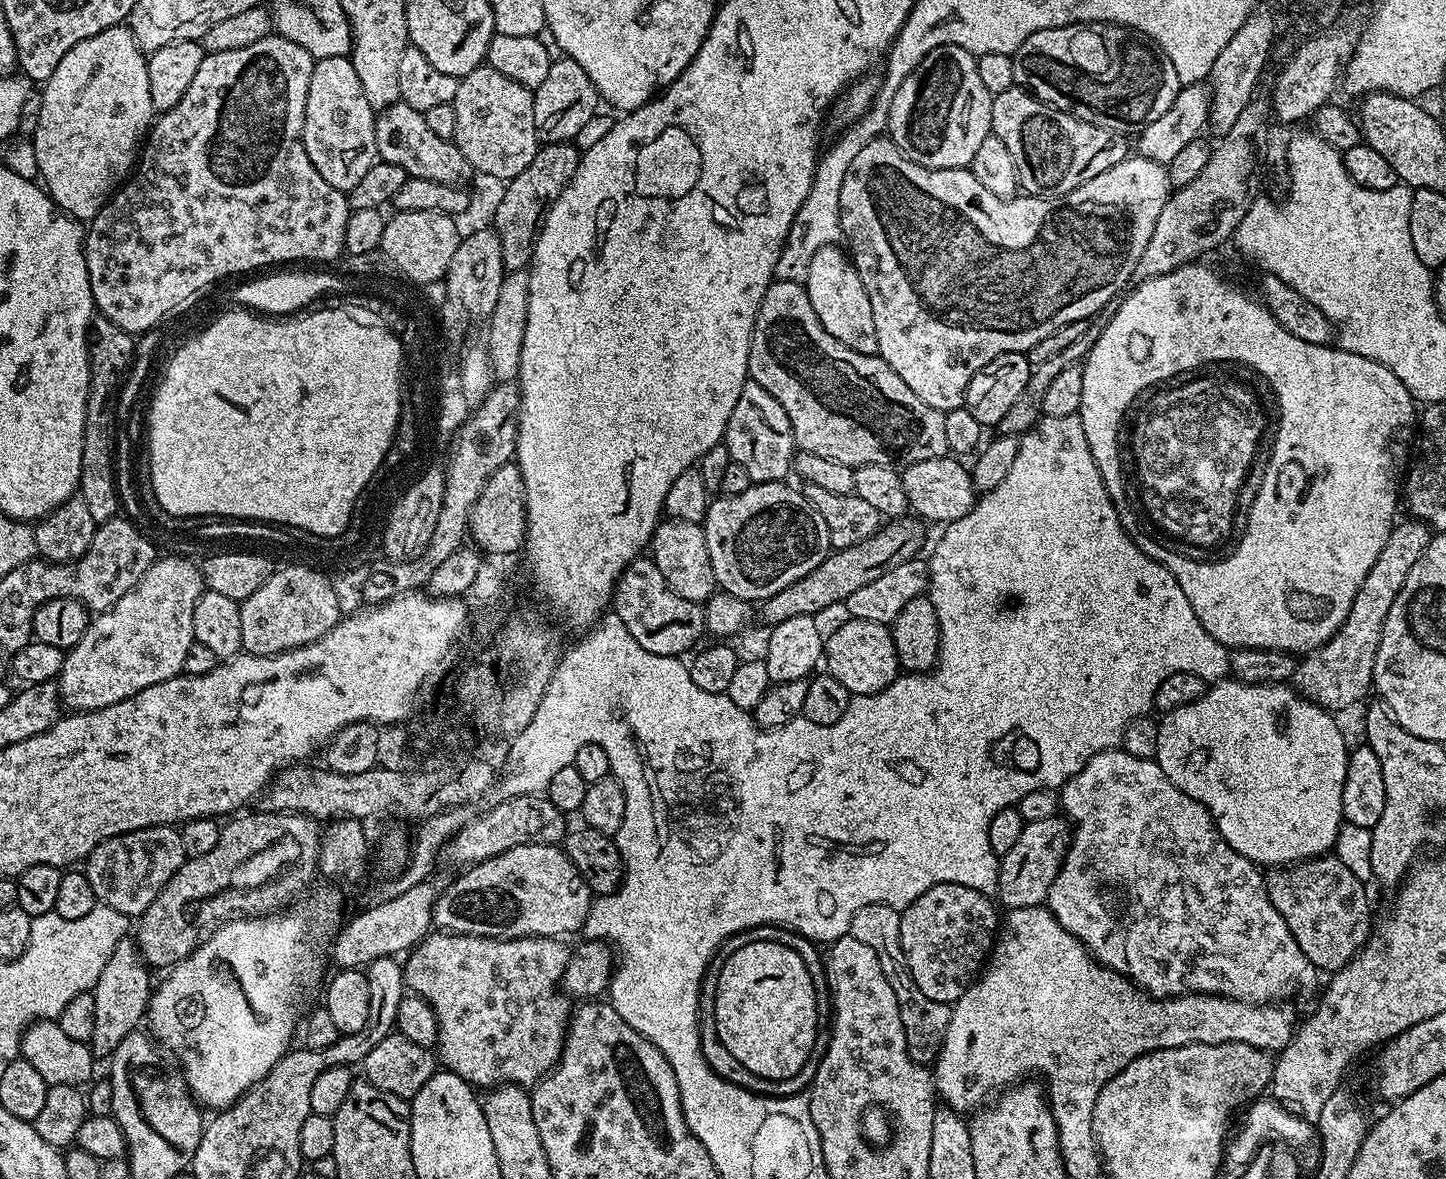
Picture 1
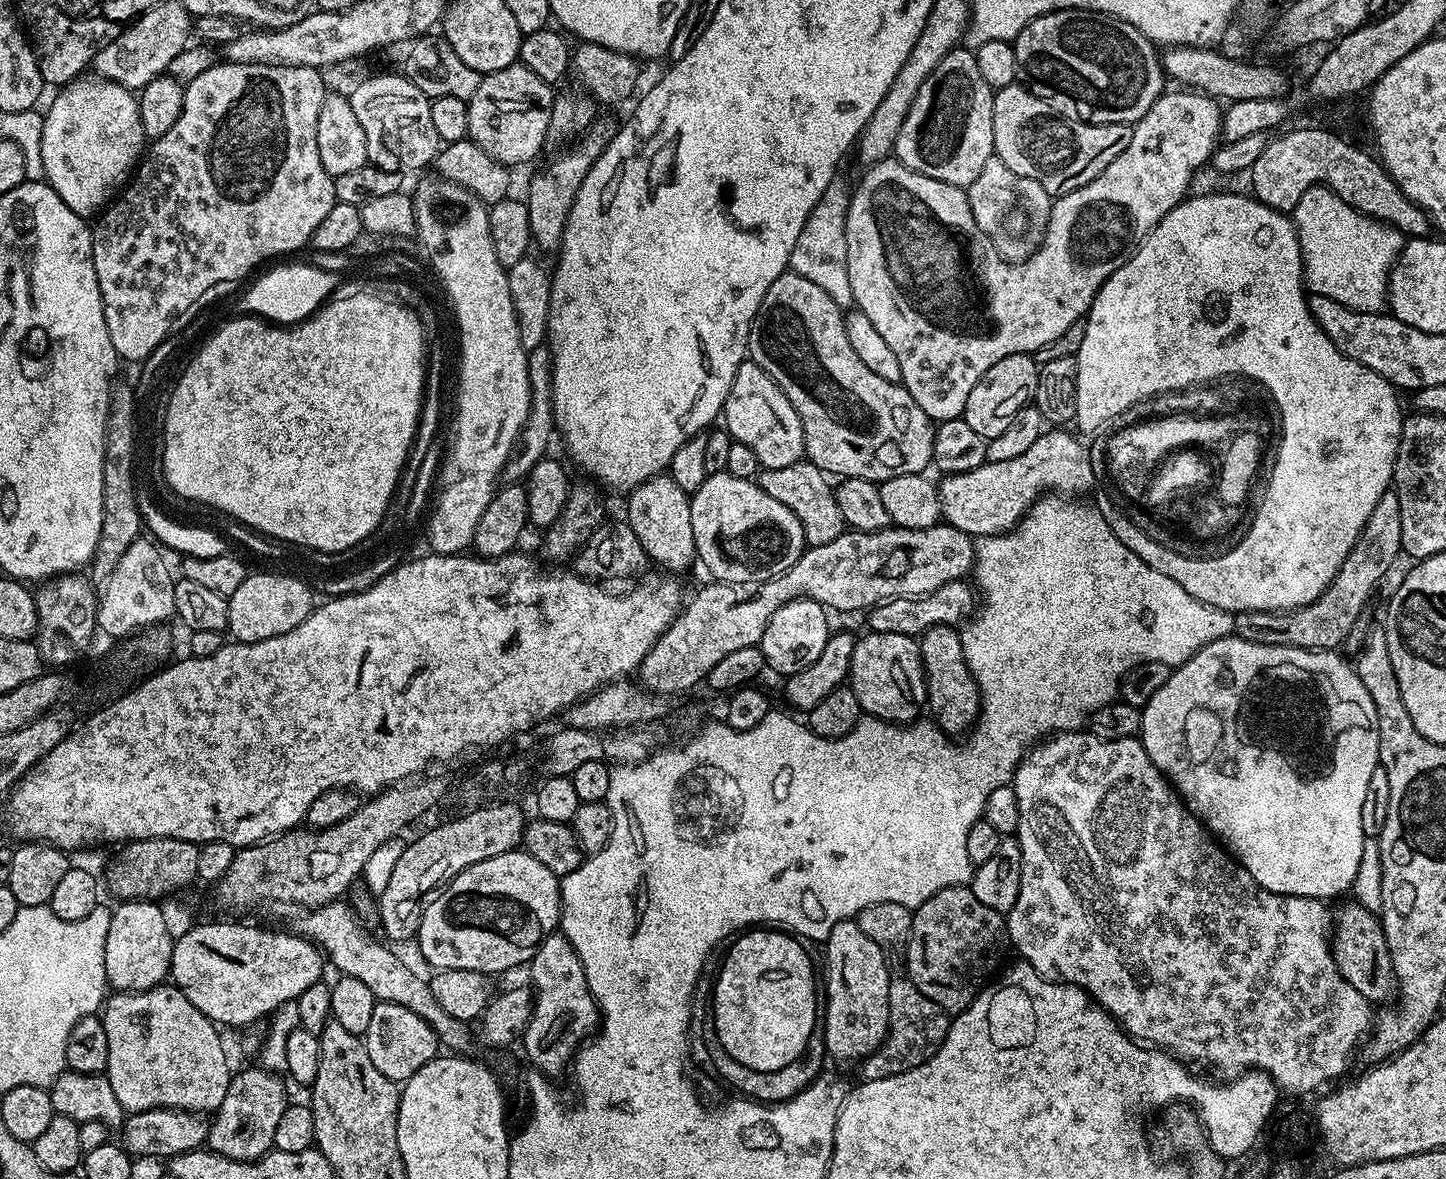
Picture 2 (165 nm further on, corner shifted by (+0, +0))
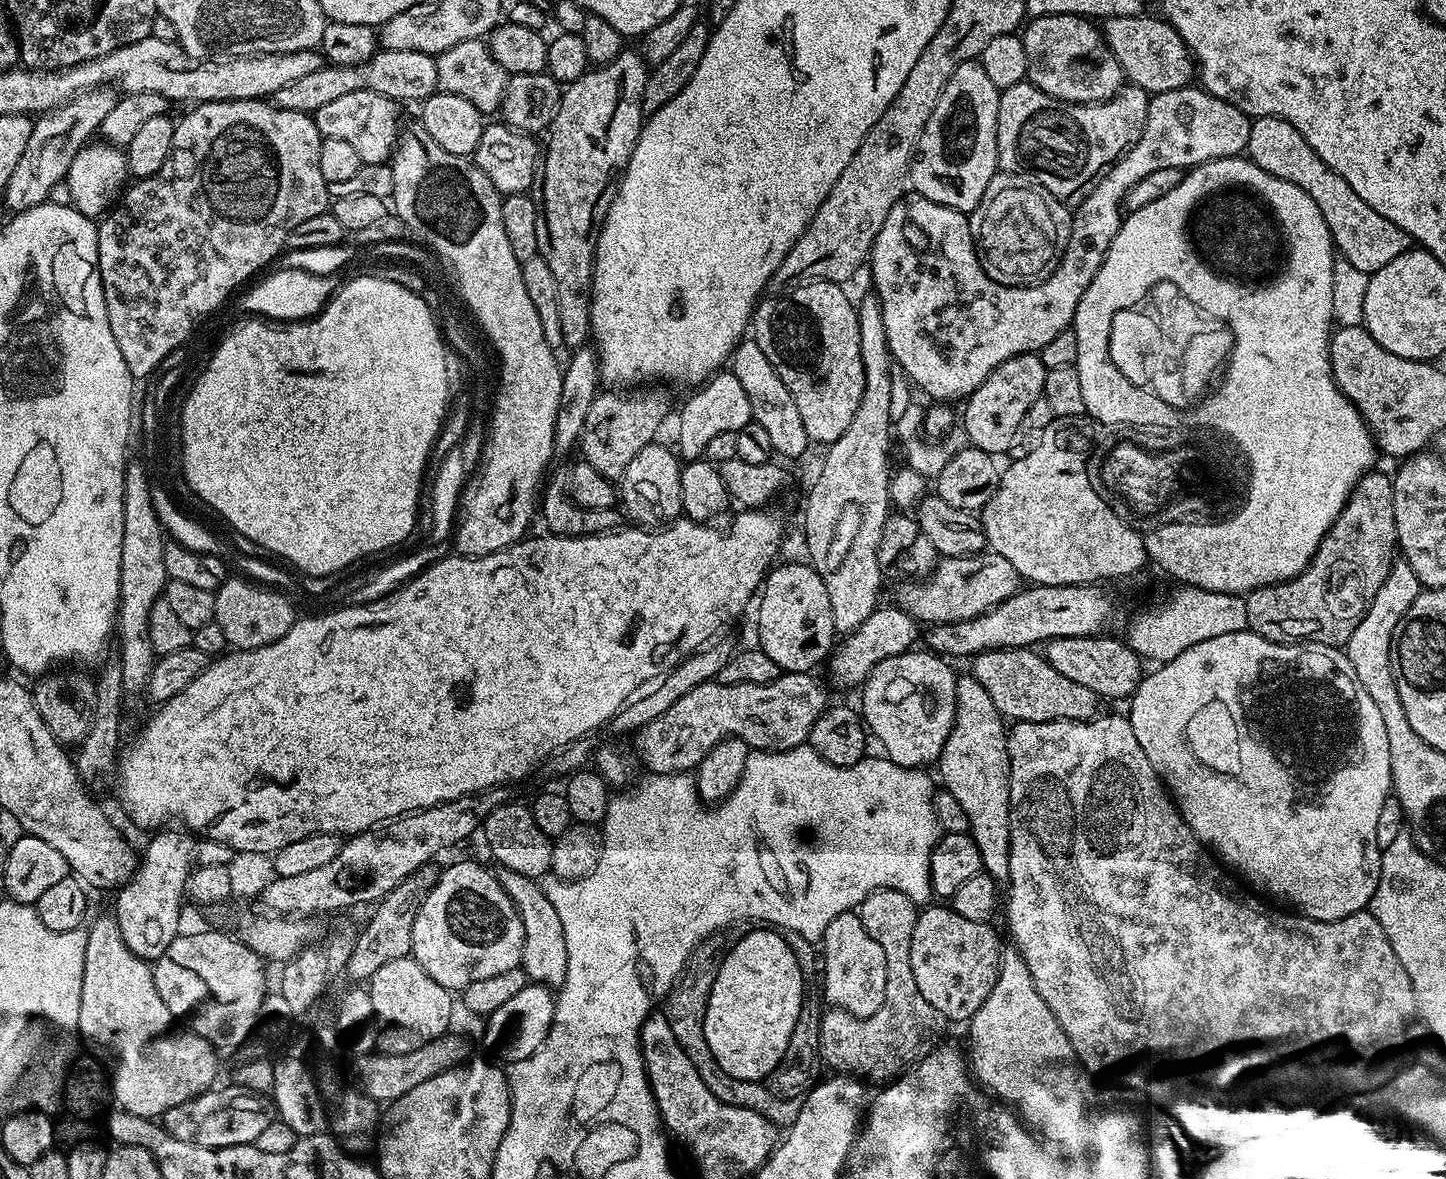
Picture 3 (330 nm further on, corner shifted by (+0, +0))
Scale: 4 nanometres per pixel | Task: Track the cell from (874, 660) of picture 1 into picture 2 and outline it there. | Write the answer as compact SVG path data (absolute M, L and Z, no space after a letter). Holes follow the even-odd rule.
M871 630L865 631L865 636L852 645L852 657L848 666L847 683L852 693L858 698L861 709L869 717L889 722L908 722L917 715L916 707L926 700L926 685L924 682L924 665L920 662L920 647L917 641L902 634L882 634Z

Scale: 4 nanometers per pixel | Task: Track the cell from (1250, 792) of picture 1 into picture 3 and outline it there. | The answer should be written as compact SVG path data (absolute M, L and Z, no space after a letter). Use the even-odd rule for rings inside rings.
M1245 630L1206 638L1206 642L1190 646L1190 650L1182 650L1178 658L1153 668L1156 669L1149 676L1147 673L1132 693L1132 712L1127 713L1127 718L1132 724L1134 738L1138 738L1138 746L1142 746L1146 758L1150 758L1150 766L1154 766L1160 775L1160 782L1176 803L1176 809L1205 849L1212 851L1213 848L1233 873L1241 872L1249 880L1247 883L1257 893L1265 897L1280 896L1281 905L1291 906L1314 920L1344 919L1355 912L1365 911L1371 905L1372 892L1376 888L1367 868L1371 851L1377 847L1378 814L1382 814L1382 806L1393 791L1391 756L1382 715L1370 694L1366 694L1366 686L1358 682L1358 674L1354 674L1354 666L1350 666L1347 651L1331 644L1279 644L1262 638L1257 632Z

